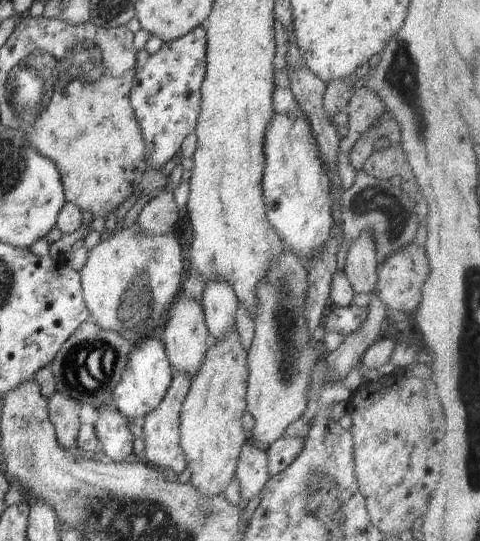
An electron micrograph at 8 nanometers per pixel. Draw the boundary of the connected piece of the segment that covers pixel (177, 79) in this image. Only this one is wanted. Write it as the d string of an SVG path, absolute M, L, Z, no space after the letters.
M198 26L181 38L163 42L154 54L137 51L135 74L128 97L145 141L145 160L160 168L180 155L182 141L194 133L201 110L201 85L207 72L206 30Z

